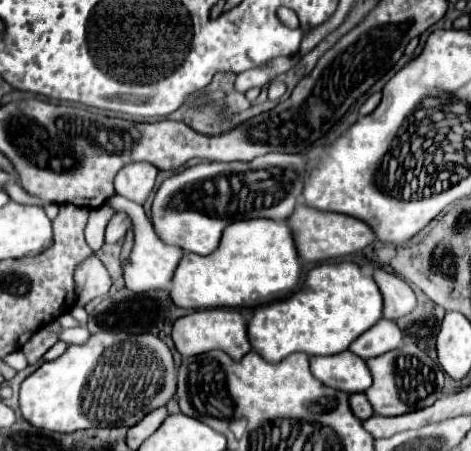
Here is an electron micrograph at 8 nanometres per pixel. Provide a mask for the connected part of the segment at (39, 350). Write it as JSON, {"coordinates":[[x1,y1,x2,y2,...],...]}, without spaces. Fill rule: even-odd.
{"coordinates":[[52,322,30,336,30,340,20,348,24,352,28,364,38,362,58,342,58,330,60,330,60,324]]}

